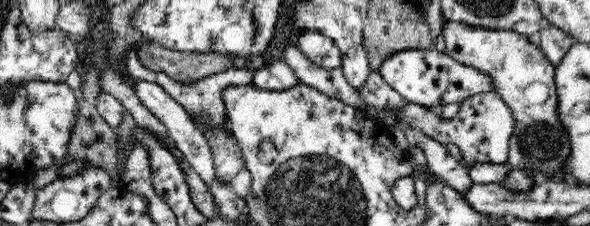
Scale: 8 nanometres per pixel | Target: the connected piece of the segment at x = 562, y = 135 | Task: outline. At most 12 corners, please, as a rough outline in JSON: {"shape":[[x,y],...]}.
{"shape":[[443,18],[446,54],[492,77],[507,165],[564,177],[555,66],[527,34]]}

